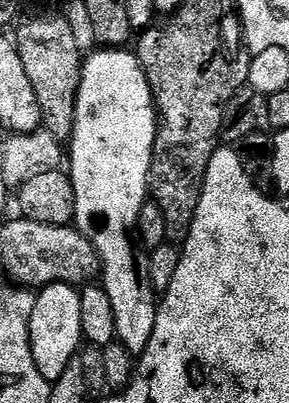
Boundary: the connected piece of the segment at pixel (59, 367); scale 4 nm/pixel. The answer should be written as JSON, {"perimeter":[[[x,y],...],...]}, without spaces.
{"perimeter":[[[48,284],[36,293],[35,310],[31,310],[29,333],[31,354],[39,374],[49,381],[57,380],[67,370],[69,363],[82,351],[83,337],[79,322],[81,293],[72,284]]]}

